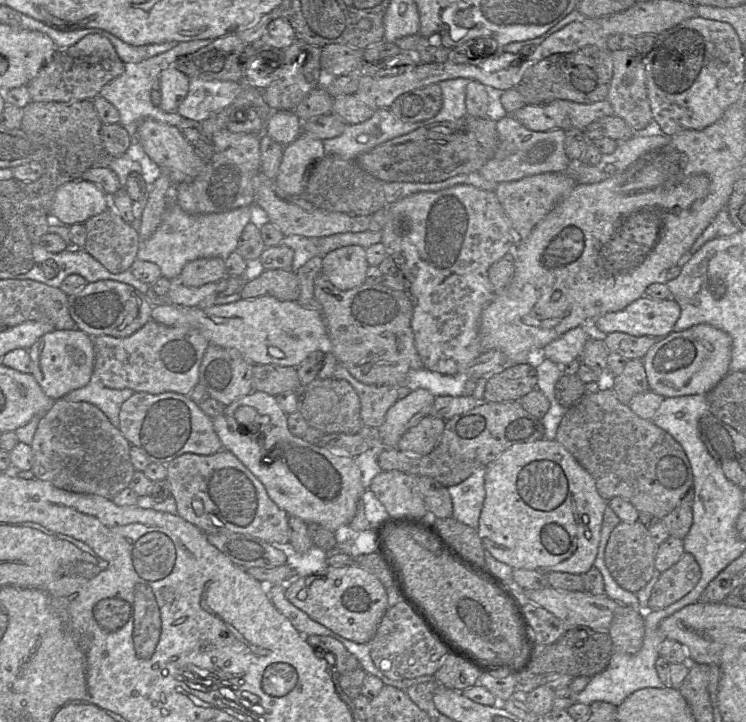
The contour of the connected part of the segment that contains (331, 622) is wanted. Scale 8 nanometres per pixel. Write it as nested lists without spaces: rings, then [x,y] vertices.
[[[356,566],[327,567],[296,580],[285,590],[286,598],[311,619],[356,643],[369,643],[388,607],[384,585],[373,574]]]

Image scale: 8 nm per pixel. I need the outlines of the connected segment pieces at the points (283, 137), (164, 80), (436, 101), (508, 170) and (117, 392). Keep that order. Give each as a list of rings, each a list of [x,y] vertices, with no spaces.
[[[292,110],[271,111],[264,133],[282,146],[287,146],[302,133],[302,121]]]
[[[175,66],[161,71],[159,75],[161,102],[160,107],[167,112],[176,111],[186,97],[189,77]]]
[[[431,84],[400,95],[392,102],[389,110],[401,121],[414,123],[434,117],[442,105],[440,86]]]
[[[511,115],[497,120],[496,129],[499,137],[498,148],[494,156],[478,171],[487,181],[501,183],[543,173],[563,173],[571,164],[565,152],[564,130],[532,131]]]
[[[93,372],[90,382],[86,386],[74,390],[62,398],[67,401],[84,401],[95,405],[108,417],[113,426],[119,428],[121,406],[134,393],[135,391],[130,388],[106,387],[99,376]]]

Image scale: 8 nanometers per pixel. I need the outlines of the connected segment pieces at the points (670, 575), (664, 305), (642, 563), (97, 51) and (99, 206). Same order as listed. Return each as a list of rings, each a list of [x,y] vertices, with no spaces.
[[[684,552],[679,561],[660,573],[648,600],[648,610],[664,609],[688,594],[698,583],[701,568],[690,553]]]
[[[641,297],[620,311],[597,318],[589,330],[598,335],[622,332],[632,336],[664,338],[671,332],[680,316],[679,304],[671,299]]]
[[[621,521],[611,532],[607,542],[604,553],[605,565],[620,587],[636,593],[650,581],[656,570],[654,562],[657,546],[644,524],[639,521]]]
[[[89,34],[70,47],[58,49],[26,86],[33,102],[92,100],[106,83],[123,73],[125,66],[108,38]]]
[[[73,180],[57,189],[49,215],[53,221],[72,226],[85,223],[109,206],[110,197],[98,185]]]

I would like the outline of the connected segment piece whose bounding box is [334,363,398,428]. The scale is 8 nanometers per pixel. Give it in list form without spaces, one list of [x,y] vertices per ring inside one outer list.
[[[340,363],[335,367],[334,377],[348,381],[358,394],[364,427],[379,428],[389,408],[398,400],[397,387],[364,384],[355,379]]]

